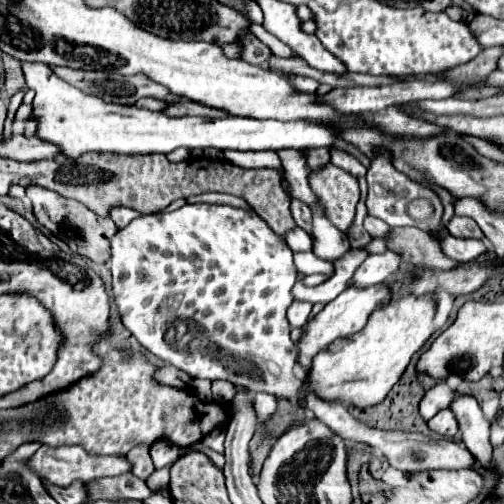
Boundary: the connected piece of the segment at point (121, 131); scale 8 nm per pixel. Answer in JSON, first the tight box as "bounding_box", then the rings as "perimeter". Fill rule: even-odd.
{"bounding_box":[23,63,333,161],"perimeter":[[[33,63],[23,65],[27,87],[37,91],[33,101],[31,117],[37,121],[35,135],[47,143],[53,143],[59,147],[61,155],[67,159],[77,161],[85,153],[113,153],[113,155],[153,155],[153,153],[171,153],[179,147],[185,149],[235,149],[235,151],[279,151],[279,149],[315,149],[315,147],[329,147],[333,139],[333,131],[329,131],[325,125],[315,125],[311,121],[257,121],[249,117],[225,117],[225,119],[205,119],[205,117],[167,117],[157,111],[149,111],[137,105],[117,105],[107,103],[101,97],[93,97],[87,93],[81,93],[73,85],[61,81],[45,63]]]}

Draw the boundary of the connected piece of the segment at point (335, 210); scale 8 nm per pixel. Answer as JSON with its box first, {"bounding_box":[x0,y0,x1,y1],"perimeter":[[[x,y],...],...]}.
{"bounding_box":[309,163,359,233],"perimeter":[[[329,163],[321,171],[311,173],[309,183],[319,197],[319,203],[327,209],[327,217],[343,233],[347,233],[355,217],[355,205],[359,201],[357,179]]]}

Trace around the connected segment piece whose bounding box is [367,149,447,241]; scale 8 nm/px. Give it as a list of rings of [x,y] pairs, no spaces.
[[[385,149],[377,151],[377,157],[371,163],[371,169],[367,171],[367,185],[369,185],[367,209],[373,217],[383,219],[389,227],[405,227],[405,225],[419,227],[419,229],[435,235],[439,241],[447,235],[447,231],[441,223],[443,205],[441,205],[439,195],[433,189],[411,181],[403,173],[397,173],[397,169],[393,169],[393,165],[389,163],[389,153]]]

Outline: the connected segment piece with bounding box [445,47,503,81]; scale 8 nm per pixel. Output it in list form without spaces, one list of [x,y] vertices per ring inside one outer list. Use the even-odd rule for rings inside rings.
[[[491,47],[491,49],[483,49],[469,65],[461,65],[455,69],[447,71],[447,81],[449,79],[457,79],[457,81],[479,81],[483,79],[489,71],[493,71],[497,67],[499,57],[503,55],[503,47]]]

